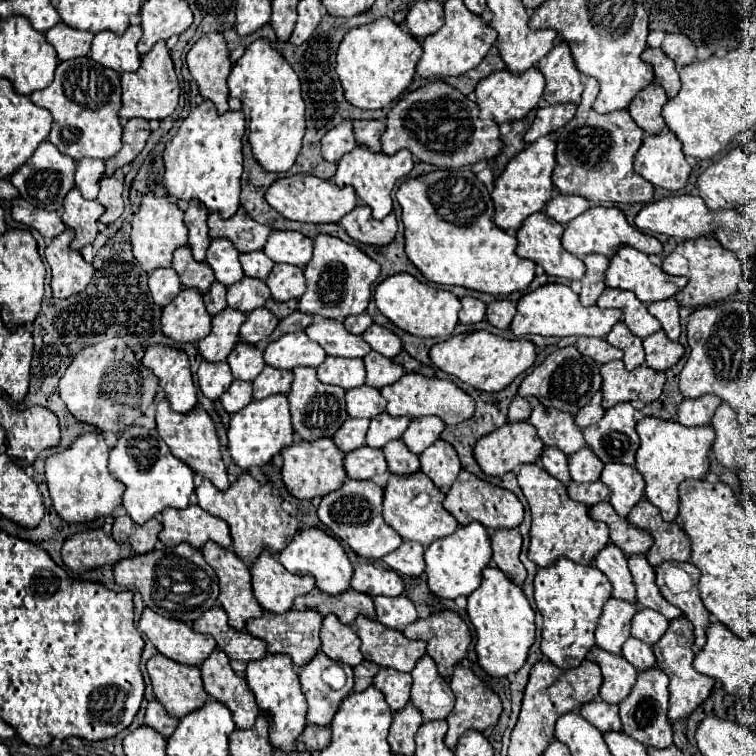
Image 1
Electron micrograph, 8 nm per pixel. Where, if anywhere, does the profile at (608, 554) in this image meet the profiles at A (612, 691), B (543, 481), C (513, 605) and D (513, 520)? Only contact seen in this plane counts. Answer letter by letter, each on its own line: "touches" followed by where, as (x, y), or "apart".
A: apart
B: touches (598, 552)
C: apart
D: apart

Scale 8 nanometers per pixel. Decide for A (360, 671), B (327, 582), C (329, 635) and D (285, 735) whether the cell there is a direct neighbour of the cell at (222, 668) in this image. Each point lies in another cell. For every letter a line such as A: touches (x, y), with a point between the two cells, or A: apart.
A: apart
B: apart
C: apart
D: touches (252, 693)

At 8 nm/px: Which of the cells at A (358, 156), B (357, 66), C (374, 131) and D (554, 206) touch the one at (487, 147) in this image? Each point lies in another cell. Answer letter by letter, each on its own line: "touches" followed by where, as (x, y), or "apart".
A: touches (400, 150)
B: touches (398, 98)
C: touches (383, 133)
D: apart

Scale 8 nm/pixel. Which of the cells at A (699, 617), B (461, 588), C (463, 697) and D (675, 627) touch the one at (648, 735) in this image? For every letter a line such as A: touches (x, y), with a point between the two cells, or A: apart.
A: apart
B: apart
C: apart
D: touches (668, 691)

